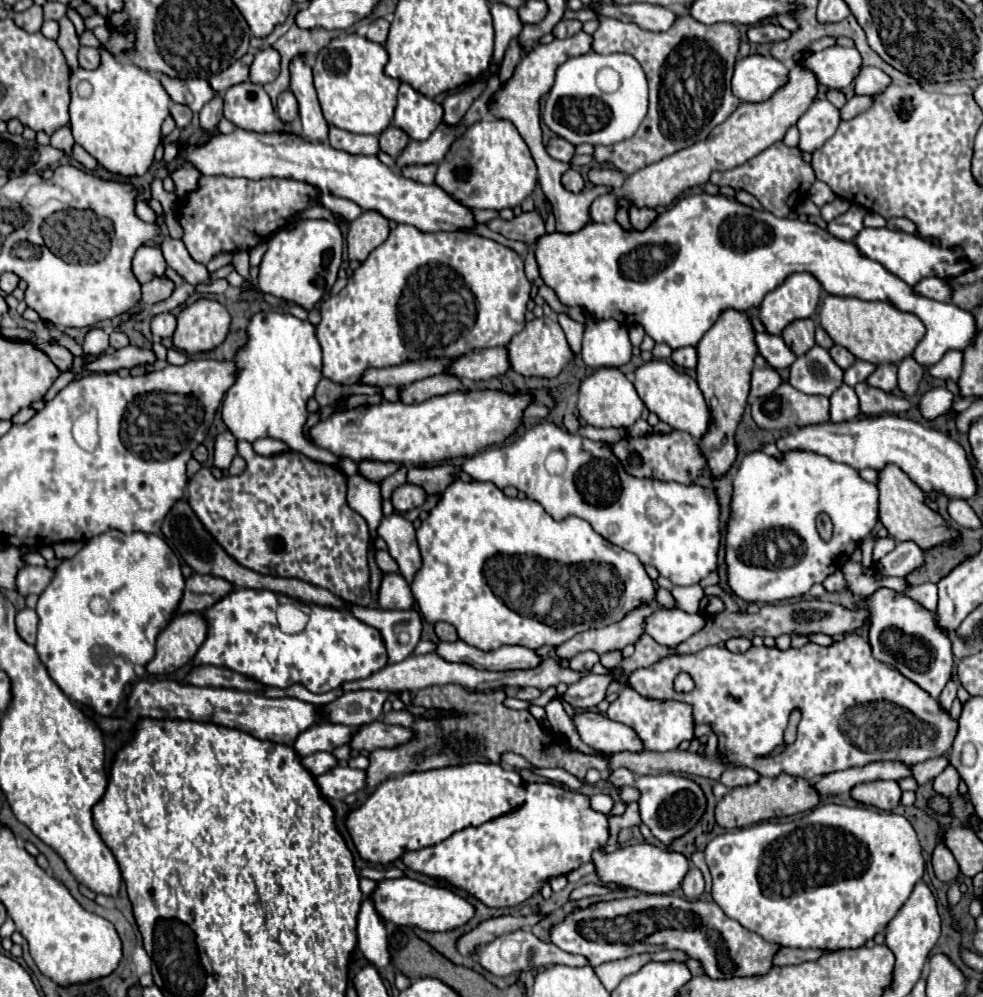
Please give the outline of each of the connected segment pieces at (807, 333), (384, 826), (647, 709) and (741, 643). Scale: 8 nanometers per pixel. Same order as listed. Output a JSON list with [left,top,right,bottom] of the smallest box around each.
[[780,319,814,355],[346,763,526,865],[606,687,694,751],[726,637,752,653]]

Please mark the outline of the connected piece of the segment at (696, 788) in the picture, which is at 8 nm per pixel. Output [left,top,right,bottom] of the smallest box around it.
[610,767,706,845]

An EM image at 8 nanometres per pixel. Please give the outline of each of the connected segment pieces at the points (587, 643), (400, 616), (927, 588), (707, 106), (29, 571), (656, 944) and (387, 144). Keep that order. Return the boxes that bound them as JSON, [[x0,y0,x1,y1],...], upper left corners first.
[[556,605,656,659],[350,605,422,663],[908,583,938,611],[592,13,740,175],[16,565,52,597],[550,895,782,979],[380,125,410,159]]

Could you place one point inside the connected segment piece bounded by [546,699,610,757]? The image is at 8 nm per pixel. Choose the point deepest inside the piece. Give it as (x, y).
(561, 723)

